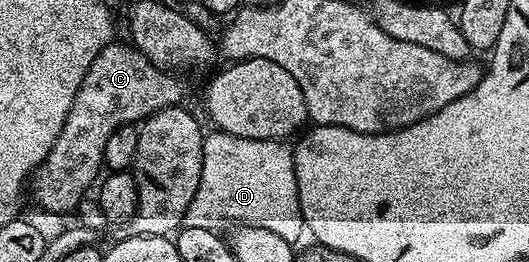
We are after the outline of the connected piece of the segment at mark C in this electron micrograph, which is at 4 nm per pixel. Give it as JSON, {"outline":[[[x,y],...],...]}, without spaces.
{"outline":[[[113,40],[104,46],[102,52],[98,52],[98,56],[94,56],[94,64],[90,64],[74,100],[68,107],[64,127],[54,148],[50,148],[46,160],[30,179],[30,198],[32,194],[33,200],[42,209],[49,210],[52,214],[64,214],[67,210],[74,209],[83,200],[84,193],[91,188],[92,181],[94,181],[94,186],[97,179],[101,177],[100,170],[102,171],[104,166],[106,140],[110,140],[110,136],[119,126],[139,124],[154,112],[158,112],[162,108],[179,106],[185,101],[183,99],[184,86],[172,74],[175,73],[171,69],[156,66],[141,50],[131,44],[123,46],[119,40]]]}

